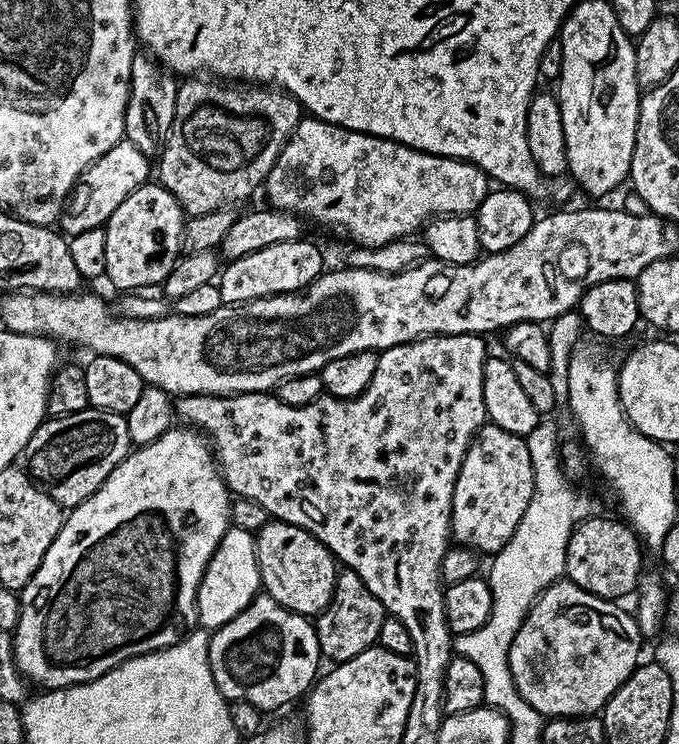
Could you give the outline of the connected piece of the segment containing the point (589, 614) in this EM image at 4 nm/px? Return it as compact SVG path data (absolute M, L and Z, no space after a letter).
M567 578L551 584L532 604L518 634L514 634L512 639L508 665L518 694L522 694L522 698L526 698L526 702L530 702L530 706L534 706L541 716L555 718L603 713L613 694L626 682L626 678L630 678L630 674L634 674L637 664L642 660L642 637L635 615L620 606L619 603L582 590Z

